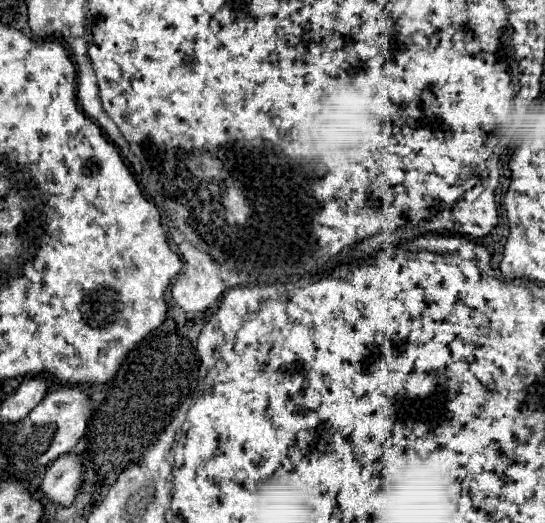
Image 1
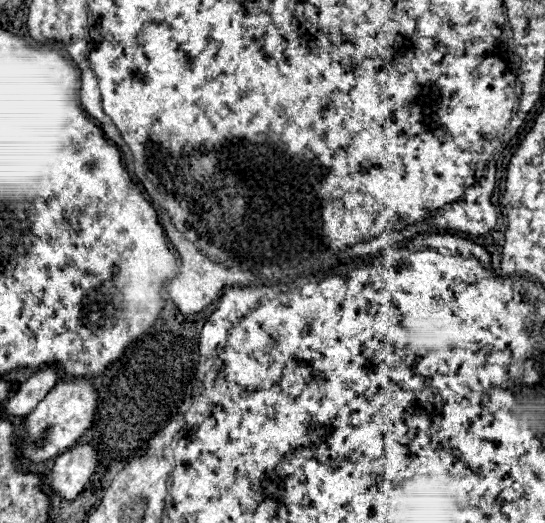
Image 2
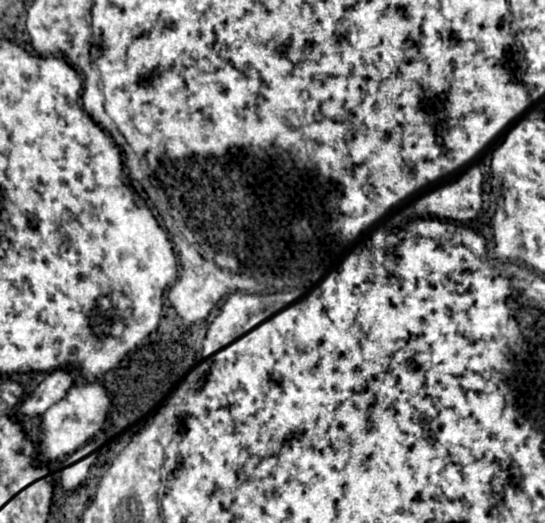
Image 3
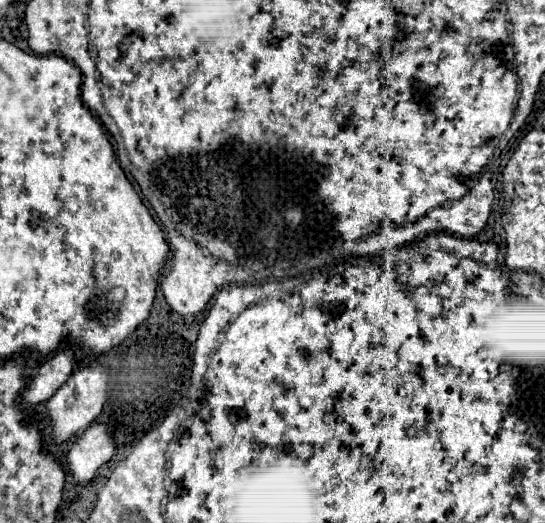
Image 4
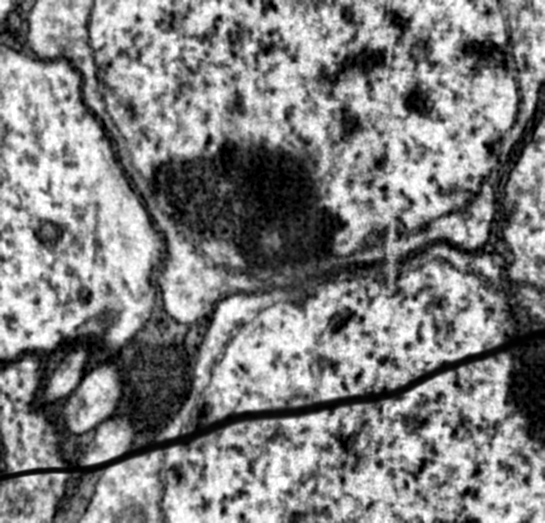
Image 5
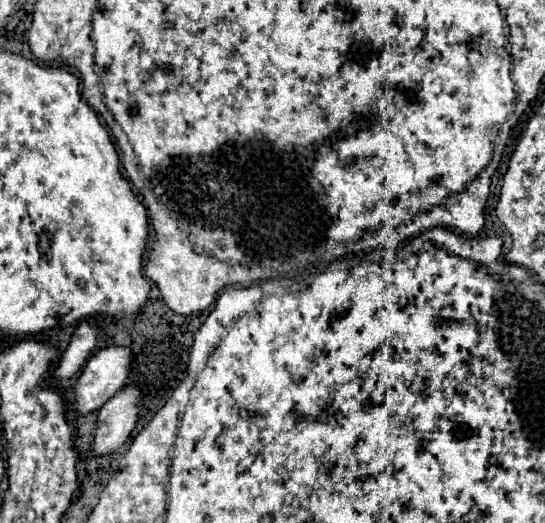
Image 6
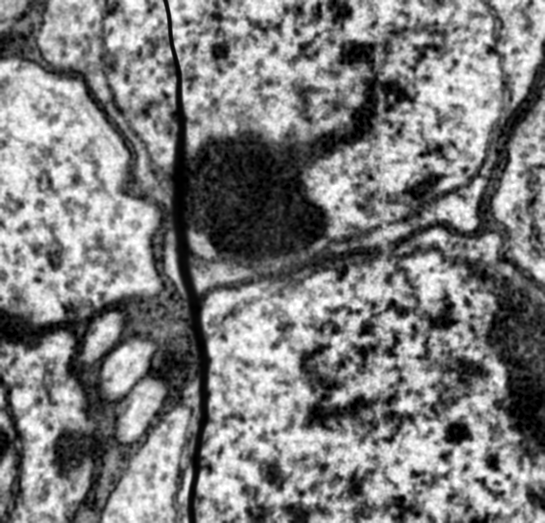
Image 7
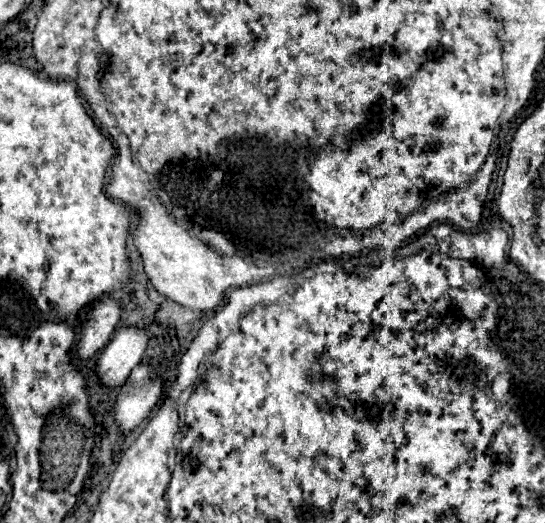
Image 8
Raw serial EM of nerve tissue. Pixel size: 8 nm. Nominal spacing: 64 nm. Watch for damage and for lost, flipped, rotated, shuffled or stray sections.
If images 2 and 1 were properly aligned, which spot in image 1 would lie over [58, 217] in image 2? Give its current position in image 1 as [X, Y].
[58, 217]

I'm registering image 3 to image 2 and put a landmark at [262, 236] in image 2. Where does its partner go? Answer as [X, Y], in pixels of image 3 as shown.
[269, 245]

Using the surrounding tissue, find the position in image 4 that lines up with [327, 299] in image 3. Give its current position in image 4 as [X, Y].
[334, 309]

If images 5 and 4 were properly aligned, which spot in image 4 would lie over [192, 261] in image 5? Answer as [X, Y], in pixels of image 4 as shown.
[190, 254]

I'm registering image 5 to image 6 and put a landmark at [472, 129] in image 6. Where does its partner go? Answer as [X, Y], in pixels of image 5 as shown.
[474, 137]

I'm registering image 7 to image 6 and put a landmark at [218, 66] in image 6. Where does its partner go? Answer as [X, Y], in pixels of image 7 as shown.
[211, 66]

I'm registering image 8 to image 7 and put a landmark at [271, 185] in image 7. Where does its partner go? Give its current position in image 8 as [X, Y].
[282, 185]

